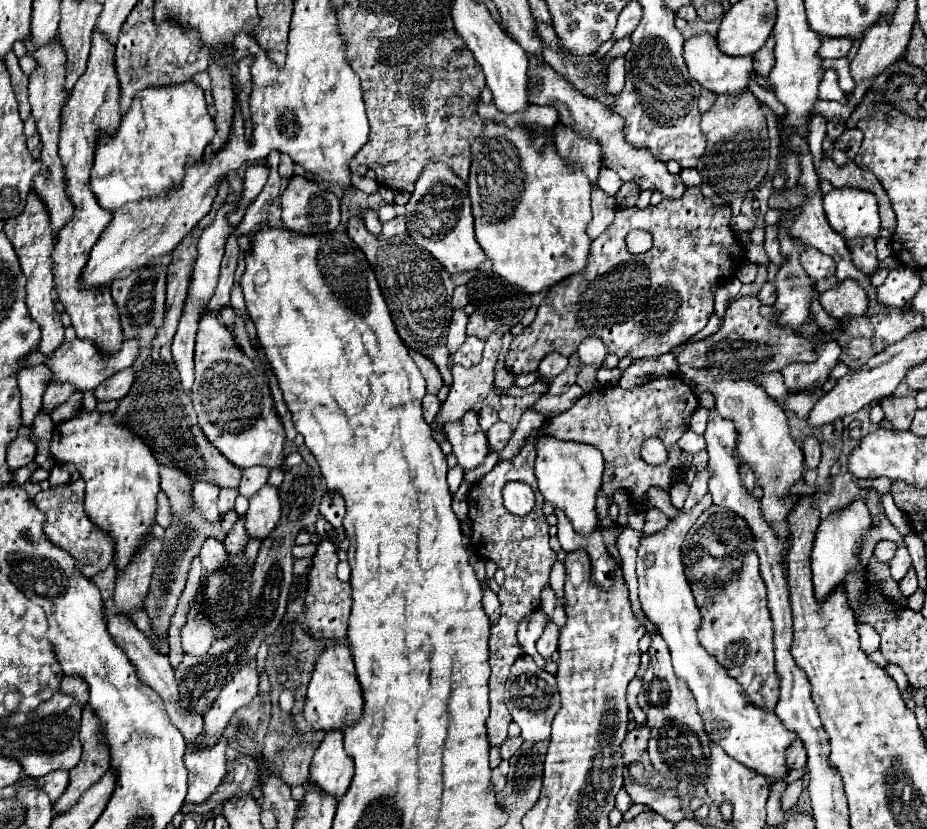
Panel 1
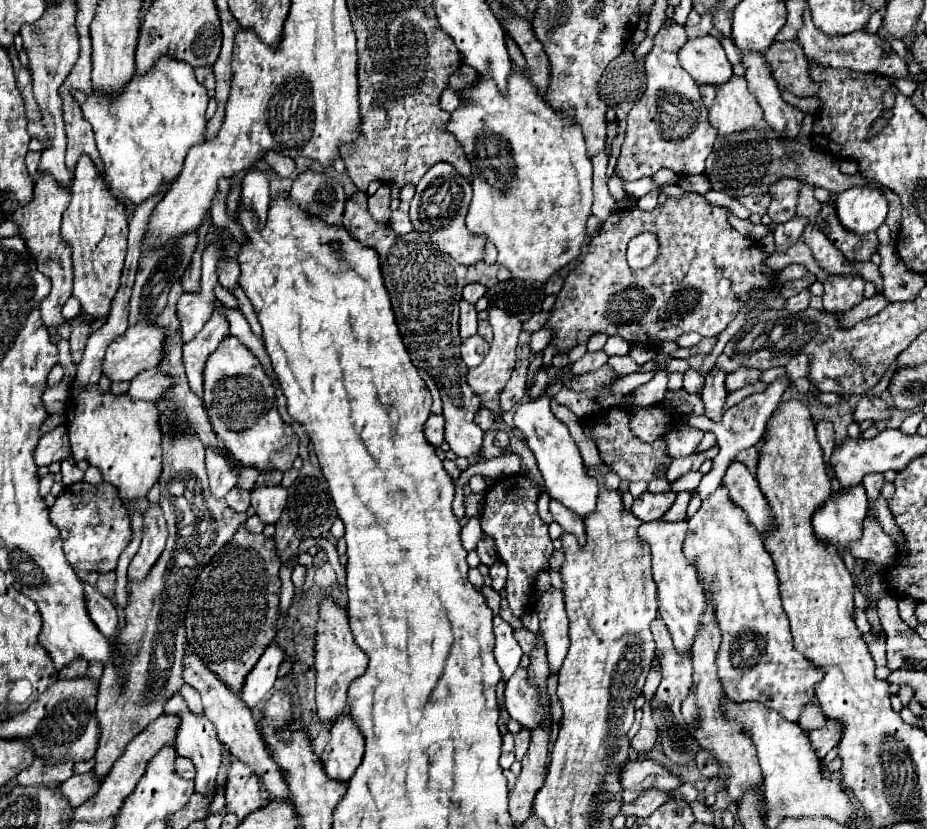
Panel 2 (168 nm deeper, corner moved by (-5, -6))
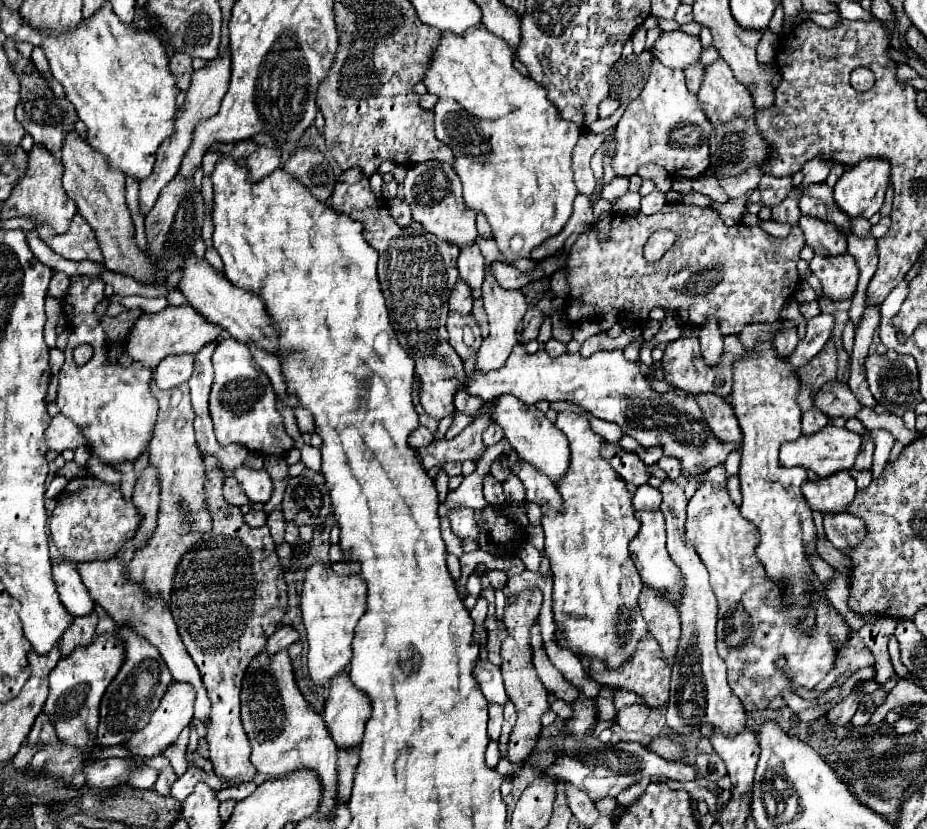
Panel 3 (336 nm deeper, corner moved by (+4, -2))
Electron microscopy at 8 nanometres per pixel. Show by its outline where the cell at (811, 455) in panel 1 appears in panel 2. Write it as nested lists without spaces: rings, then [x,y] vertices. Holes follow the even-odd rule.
[[[820,420],[816,424],[816,436],[818,436],[818,442],[824,450],[824,460],[828,462],[828,458],[832,456],[832,450],[834,450],[834,428],[828,420]]]

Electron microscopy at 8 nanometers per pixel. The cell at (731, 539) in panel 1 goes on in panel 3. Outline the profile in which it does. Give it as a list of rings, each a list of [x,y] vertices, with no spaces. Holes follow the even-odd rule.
[[[723,464],[709,468],[707,480],[689,500],[685,538],[709,570],[711,588],[719,602],[717,650],[727,664],[729,688],[743,702],[745,710],[765,710],[783,692],[797,694],[797,688],[813,690],[833,668],[837,652],[847,642],[849,626],[823,598],[815,598],[815,630],[803,636],[793,628],[789,614],[783,610],[779,590],[775,590],[775,584],[753,554],[755,530],[751,530],[751,524],[727,494]],[[779,658],[785,660],[781,668],[777,666]]]

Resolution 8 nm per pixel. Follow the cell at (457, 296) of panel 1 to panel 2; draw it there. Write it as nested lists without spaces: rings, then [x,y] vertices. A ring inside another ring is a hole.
[[[468,284],[466,288],[464,288],[464,298],[470,302],[470,304],[476,304],[478,302],[478,298],[482,298],[486,294],[486,288],[482,286],[482,284]]]

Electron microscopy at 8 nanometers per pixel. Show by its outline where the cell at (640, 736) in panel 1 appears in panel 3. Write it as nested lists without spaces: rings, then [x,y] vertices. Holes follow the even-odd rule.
[[[633,704],[633,706],[625,706],[617,712],[617,724],[627,730],[627,732],[637,732],[643,728],[643,724],[647,722],[651,708],[645,704]]]

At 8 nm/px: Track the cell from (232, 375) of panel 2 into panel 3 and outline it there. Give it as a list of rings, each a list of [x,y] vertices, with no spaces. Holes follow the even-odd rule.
[[[235,338],[221,340],[213,354],[215,380],[211,386],[209,412],[217,440],[225,444],[241,444],[247,450],[269,456],[285,456],[293,448],[293,438],[283,428],[283,418],[275,408],[275,392],[267,374],[253,362],[249,348]]]

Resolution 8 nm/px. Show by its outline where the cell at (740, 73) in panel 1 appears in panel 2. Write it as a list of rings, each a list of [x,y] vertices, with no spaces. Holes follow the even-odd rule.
[[[714,36],[692,38],[680,48],[680,66],[698,84],[724,84],[732,76],[732,66],[724,54],[722,44]]]

